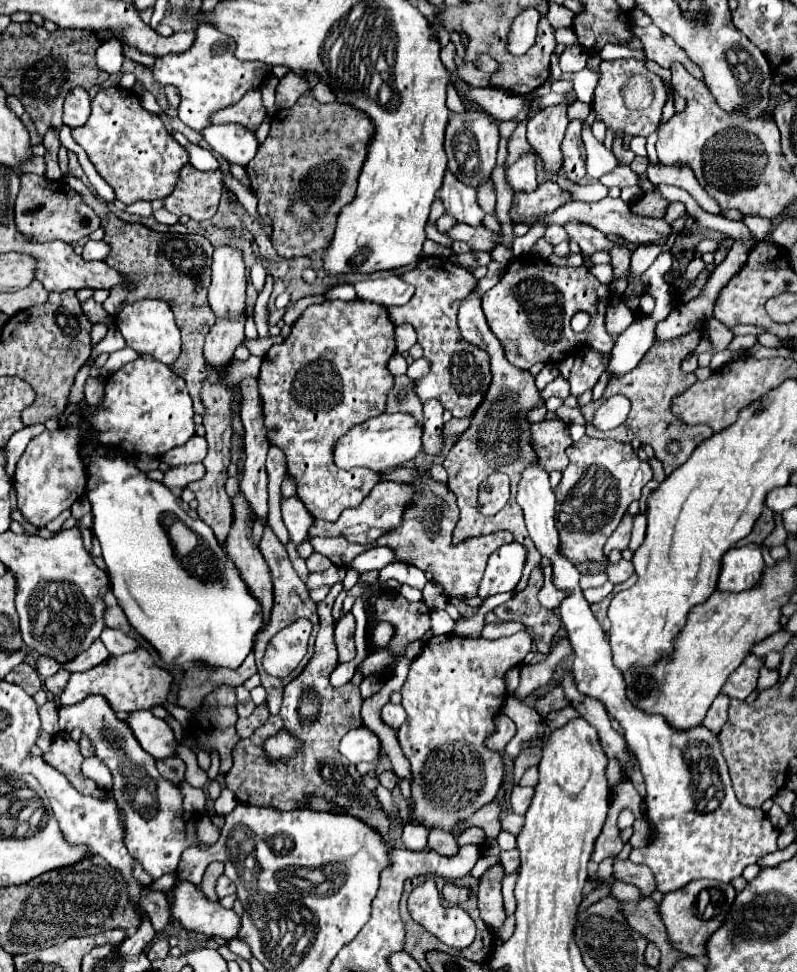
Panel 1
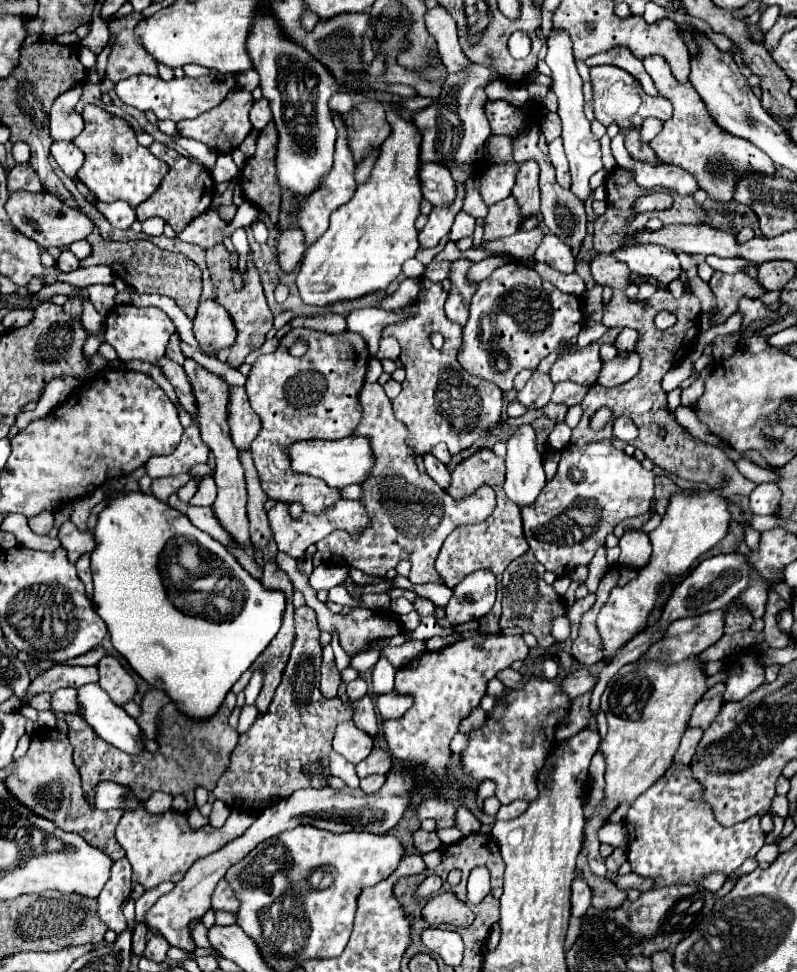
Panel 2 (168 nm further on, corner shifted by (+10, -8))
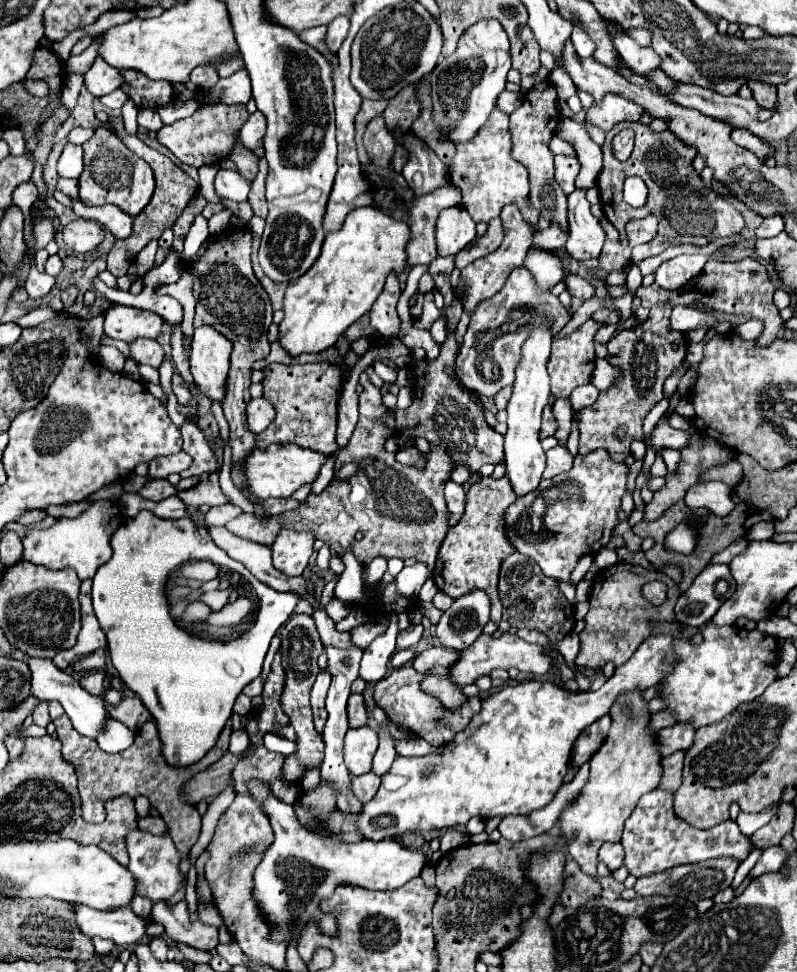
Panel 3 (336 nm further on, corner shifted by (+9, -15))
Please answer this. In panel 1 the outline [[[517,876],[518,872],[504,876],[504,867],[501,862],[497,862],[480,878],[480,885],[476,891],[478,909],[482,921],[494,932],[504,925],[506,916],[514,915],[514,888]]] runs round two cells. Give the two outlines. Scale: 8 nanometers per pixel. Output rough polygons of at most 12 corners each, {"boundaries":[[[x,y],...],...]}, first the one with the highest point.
{"boundaries":[[[497,862],[482,874],[476,891],[481,919],[494,932],[506,919]],[[518,872],[502,878],[502,897],[506,916],[516,909],[514,888]]]}

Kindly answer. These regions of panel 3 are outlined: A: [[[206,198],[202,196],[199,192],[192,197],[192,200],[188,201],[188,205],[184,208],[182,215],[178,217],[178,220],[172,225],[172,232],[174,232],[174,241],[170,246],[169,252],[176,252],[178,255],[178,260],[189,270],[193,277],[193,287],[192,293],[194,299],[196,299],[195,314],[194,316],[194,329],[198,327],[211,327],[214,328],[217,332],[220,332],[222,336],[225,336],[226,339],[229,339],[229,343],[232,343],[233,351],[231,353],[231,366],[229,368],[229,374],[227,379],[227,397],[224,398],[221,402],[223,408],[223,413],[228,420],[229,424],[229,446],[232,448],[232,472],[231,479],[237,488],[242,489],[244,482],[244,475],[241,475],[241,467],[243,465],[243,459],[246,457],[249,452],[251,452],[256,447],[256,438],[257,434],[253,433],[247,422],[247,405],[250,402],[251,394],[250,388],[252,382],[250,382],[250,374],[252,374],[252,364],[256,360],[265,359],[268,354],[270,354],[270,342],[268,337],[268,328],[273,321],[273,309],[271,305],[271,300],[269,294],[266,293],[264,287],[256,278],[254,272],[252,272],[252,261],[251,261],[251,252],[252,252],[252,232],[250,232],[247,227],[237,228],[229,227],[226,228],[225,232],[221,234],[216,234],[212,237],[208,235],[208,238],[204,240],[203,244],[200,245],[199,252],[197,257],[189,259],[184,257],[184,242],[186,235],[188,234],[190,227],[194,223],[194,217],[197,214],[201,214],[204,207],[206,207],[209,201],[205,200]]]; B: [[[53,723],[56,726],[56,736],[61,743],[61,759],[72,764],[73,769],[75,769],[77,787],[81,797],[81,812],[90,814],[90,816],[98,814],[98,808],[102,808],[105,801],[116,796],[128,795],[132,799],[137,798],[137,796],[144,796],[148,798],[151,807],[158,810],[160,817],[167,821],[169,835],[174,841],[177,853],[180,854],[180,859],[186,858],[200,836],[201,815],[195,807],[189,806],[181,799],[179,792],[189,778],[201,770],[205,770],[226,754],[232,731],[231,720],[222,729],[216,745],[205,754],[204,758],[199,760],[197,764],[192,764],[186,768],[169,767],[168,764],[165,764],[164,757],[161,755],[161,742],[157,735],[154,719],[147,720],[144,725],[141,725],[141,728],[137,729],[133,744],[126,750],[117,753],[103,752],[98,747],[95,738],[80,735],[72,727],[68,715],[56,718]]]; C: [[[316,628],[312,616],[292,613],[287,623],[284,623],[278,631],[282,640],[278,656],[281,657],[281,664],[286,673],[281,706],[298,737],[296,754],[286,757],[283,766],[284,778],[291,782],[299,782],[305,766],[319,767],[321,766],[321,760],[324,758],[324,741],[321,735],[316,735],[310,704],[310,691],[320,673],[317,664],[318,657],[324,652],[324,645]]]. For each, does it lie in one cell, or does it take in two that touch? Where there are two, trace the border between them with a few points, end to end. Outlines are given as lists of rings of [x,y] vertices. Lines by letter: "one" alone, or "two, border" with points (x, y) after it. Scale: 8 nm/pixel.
A: one
B: one
C: one

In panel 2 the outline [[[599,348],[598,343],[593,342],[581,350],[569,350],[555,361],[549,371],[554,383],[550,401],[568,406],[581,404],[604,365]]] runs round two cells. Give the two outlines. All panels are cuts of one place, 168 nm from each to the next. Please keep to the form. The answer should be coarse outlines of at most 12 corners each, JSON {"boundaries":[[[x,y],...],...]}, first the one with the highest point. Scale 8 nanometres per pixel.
{"boundaries":[[[598,343],[569,350],[551,382],[595,385],[604,365]],[[573,382],[554,384],[550,401],[581,404],[588,387]]]}

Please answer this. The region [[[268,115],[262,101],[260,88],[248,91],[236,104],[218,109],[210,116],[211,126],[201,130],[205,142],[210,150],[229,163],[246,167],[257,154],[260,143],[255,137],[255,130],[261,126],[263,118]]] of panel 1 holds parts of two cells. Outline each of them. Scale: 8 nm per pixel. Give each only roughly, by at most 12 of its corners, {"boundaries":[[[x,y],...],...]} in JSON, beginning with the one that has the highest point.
{"boundaries":[[[261,90],[213,112],[213,125],[236,123],[255,132],[268,111]],[[236,123],[200,131],[210,150],[246,167],[260,143]]]}

